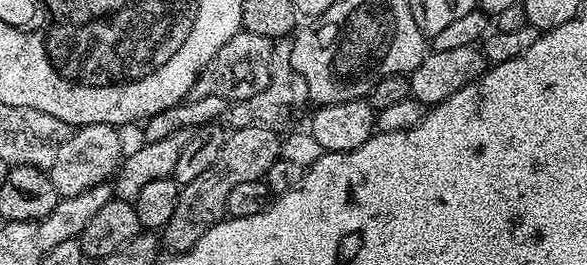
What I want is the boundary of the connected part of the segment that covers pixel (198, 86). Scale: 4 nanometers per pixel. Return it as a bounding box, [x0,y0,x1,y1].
[188,31,274,104]

